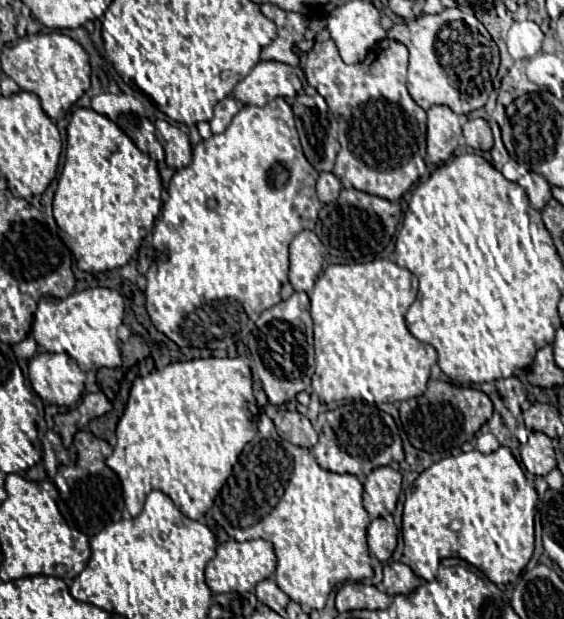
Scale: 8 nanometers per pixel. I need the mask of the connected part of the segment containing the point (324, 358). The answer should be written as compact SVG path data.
M374 259L354 265L328 265L316 279L310 293L310 315L314 319L314 351L316 373L311 379L312 391L322 403L364 399L368 403L394 403L420 397L430 377L430 367L436 363L436 351L410 335L404 323L404 313L414 303L418 293L416 277L392 263L390 259Z

